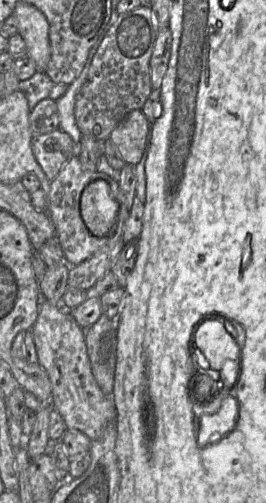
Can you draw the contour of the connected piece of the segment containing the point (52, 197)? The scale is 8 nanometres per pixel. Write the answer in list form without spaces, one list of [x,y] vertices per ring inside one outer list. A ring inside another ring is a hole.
[[[74,155],[60,170],[59,174],[51,180],[50,190],[47,195],[46,212],[55,228],[56,238],[63,251],[65,262],[70,266],[75,266],[83,261],[91,258],[96,252],[107,246],[109,243],[114,243],[123,236],[119,236],[116,240],[112,235],[104,237],[95,237],[87,229],[80,211],[81,195],[84,188],[96,179],[106,180],[113,192],[119,205],[126,204],[126,199],[122,193],[119,182],[112,179],[105,173],[99,171],[86,170],[79,159],[78,155]]]

